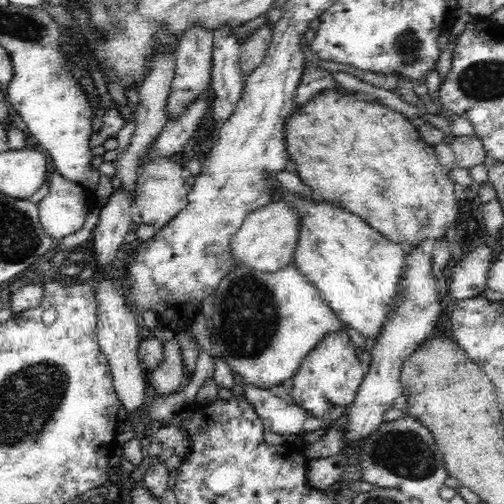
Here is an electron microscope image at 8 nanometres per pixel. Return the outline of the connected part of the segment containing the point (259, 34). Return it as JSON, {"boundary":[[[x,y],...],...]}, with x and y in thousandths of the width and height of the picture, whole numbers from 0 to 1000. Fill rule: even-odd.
{"boundary":[[[528,44],[508,58],[490,79],[478,87],[474,137],[488,155],[514,127],[520,127],[536,91],[542,48]]]}

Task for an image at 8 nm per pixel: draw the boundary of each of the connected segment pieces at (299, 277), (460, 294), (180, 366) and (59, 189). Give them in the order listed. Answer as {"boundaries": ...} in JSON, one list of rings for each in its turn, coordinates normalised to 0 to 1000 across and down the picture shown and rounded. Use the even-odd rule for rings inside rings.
{"boundaries":[[[[583,518],[565,534],[542,540],[542,544],[528,544],[528,540],[496,536],[496,530],[472,530],[472,526],[468,526],[456,540],[448,542],[448,548],[435,560],[425,579],[425,591],[429,591],[429,595],[425,595],[429,619],[421,625],[421,639],[425,641],[421,663],[429,663],[429,688],[437,687],[437,694],[440,694],[440,698],[433,698],[433,702],[460,730],[460,736],[472,740],[488,760],[502,762],[520,772],[536,772],[540,766],[554,764],[565,754],[581,752],[587,738],[591,738],[603,720],[603,714],[615,704],[615,698],[627,690],[633,679],[651,663],[679,653],[675,635],[633,587],[631,573],[591,538],[591,530],[585,528]]],[[[952,484],[944,500],[929,500],[913,516],[905,516],[897,544],[889,548],[893,567],[889,587],[905,591],[905,597],[956,587],[966,571],[964,548],[972,524],[976,524],[976,496],[964,484]]],[[[349,671],[325,679],[321,698],[327,714],[306,736],[294,740],[294,764],[312,786],[345,782],[357,774],[357,766],[365,766],[371,744],[355,687]]],[[[107,341],[99,349],[95,385],[73,403],[85,454],[111,472],[111,480],[159,456],[183,419],[183,405],[190,409],[188,391],[183,377],[171,381]]]]}

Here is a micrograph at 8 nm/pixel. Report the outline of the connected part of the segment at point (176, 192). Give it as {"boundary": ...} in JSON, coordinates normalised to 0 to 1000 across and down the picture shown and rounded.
{"boundary":[[[337,312],[306,313],[280,329],[266,377],[266,415],[282,429],[286,444],[317,456],[369,413],[379,375],[369,367],[367,347],[367,335]]]}

